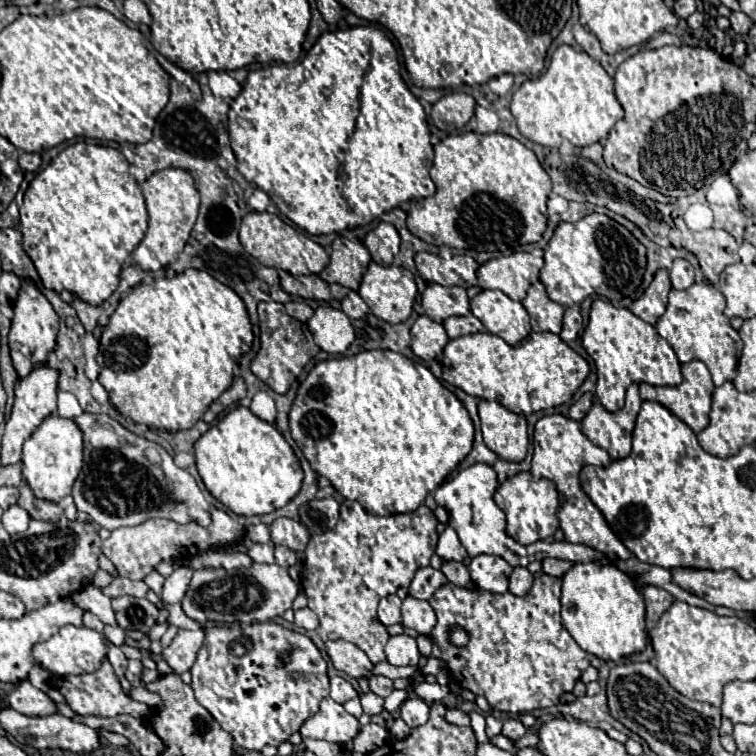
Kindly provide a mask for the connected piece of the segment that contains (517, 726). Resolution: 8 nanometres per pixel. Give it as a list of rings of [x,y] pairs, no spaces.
[[[516,719],[504,721],[504,727],[502,727],[502,735],[504,735],[504,737],[516,741],[516,739],[524,737],[524,733],[526,733],[526,727],[524,727],[520,721],[516,721]]]

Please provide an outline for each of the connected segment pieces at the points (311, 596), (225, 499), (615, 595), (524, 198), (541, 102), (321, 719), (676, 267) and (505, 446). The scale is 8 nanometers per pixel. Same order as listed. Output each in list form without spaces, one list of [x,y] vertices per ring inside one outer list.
[[[344,501],[336,527],[312,535],[306,547],[300,583],[308,597],[308,607],[320,619],[320,633],[328,635],[328,639],[354,643],[372,663],[384,661],[384,645],[390,635],[378,621],[378,601],[396,593],[398,587],[408,587],[414,573],[430,565],[438,541],[436,525],[438,519],[426,505],[420,505],[410,513],[378,517],[356,501]]]
[[[248,407],[230,409],[214,427],[210,427],[194,443],[194,457],[206,489],[236,515],[250,517],[250,515],[272,513],[274,509],[284,507],[302,487],[302,467],[292,447],[286,443],[286,439],[274,425],[256,417]]]
[[[574,563],[562,577],[562,623],[588,653],[618,661],[646,647],[646,607],[634,581],[614,565]]]
[[[474,131],[460,133],[460,135],[448,135],[438,145],[434,145],[434,163],[432,163],[432,169],[430,169],[430,179],[436,185],[436,195],[426,197],[426,199],[412,199],[410,201],[408,219],[406,219],[408,231],[412,235],[420,237],[422,241],[430,243],[430,245],[444,245],[444,243],[448,243],[450,247],[456,247],[456,249],[476,249],[476,251],[490,251],[490,253],[494,253],[494,249],[498,249],[500,253],[514,253],[518,249],[518,245],[540,241],[540,237],[542,237],[542,233],[546,229],[546,199],[548,199],[548,195],[552,191],[552,181],[550,181],[548,173],[542,169],[542,165],[536,159],[534,151],[530,151],[528,147],[524,147],[520,141],[516,141],[510,135],[504,135],[504,133],[480,135],[480,133],[474,133]]]
[[[560,45],[548,69],[538,79],[528,79],[514,91],[510,111],[520,133],[546,147],[560,147],[564,141],[576,147],[604,143],[614,123],[624,117],[624,109],[614,95],[612,77],[586,51],[570,45]]]
[[[326,697],[320,703],[320,709],[316,715],[306,719],[300,725],[300,735],[310,739],[324,739],[332,743],[346,743],[354,739],[360,731],[360,723],[356,717],[344,711],[340,703]]]
[[[678,259],[670,269],[670,281],[674,289],[688,289],[694,283],[694,269],[688,261]]]
[[[480,401],[478,415],[484,443],[504,461],[522,461],[528,451],[526,419],[502,407],[498,401]]]

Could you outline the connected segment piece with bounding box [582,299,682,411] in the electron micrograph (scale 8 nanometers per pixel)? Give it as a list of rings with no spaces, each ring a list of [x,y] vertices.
[[[594,299],[590,309],[590,321],[582,333],[582,345],[594,359],[598,383],[596,397],[608,411],[618,411],[624,405],[624,393],[630,383],[650,385],[680,385],[680,363],[670,343],[656,333],[656,329],[636,317],[624,307],[614,307],[610,301]]]

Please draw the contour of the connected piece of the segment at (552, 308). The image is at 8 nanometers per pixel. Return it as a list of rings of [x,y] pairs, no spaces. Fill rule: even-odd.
[[[532,283],[526,299],[522,301],[530,315],[530,325],[532,331],[550,331],[550,333],[560,333],[562,329],[562,315],[564,307],[554,303],[548,295],[542,283]]]

